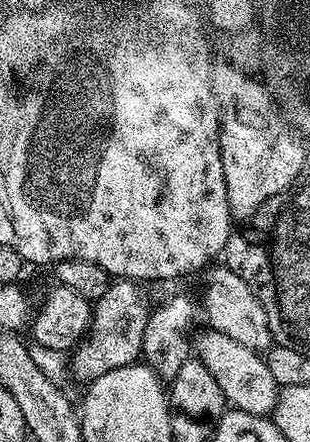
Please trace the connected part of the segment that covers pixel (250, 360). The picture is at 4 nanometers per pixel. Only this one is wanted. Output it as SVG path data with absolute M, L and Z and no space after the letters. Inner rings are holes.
M213 329L205 330L193 336L192 351L216 377L227 404L236 411L269 416L278 404L280 390L270 372L269 362L259 352L240 345L240 341L232 341L232 337L224 337L224 333Z

